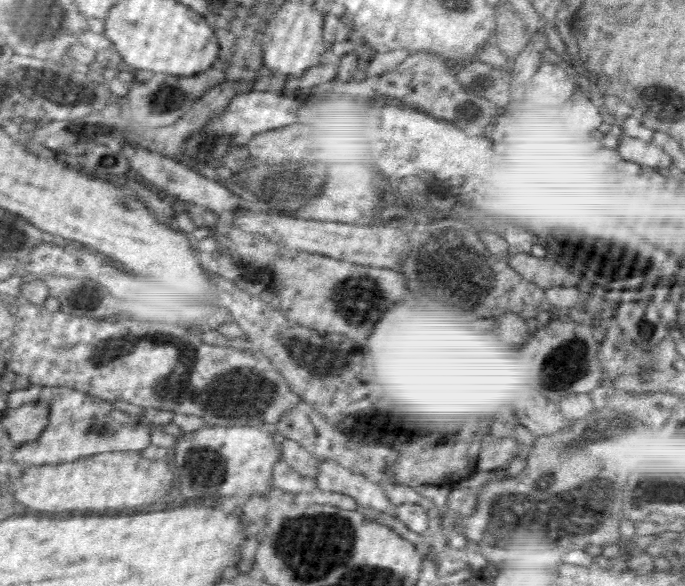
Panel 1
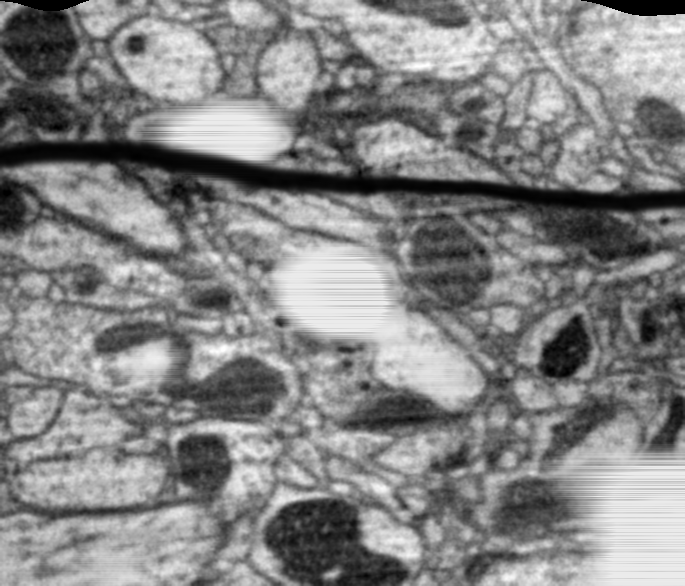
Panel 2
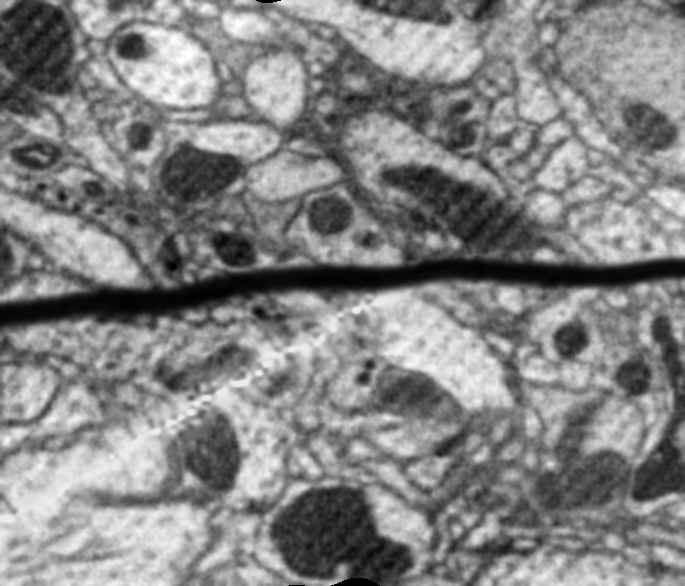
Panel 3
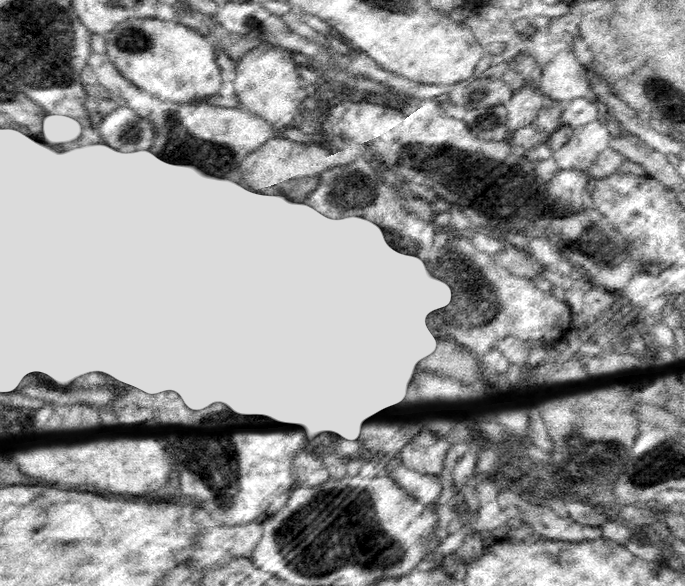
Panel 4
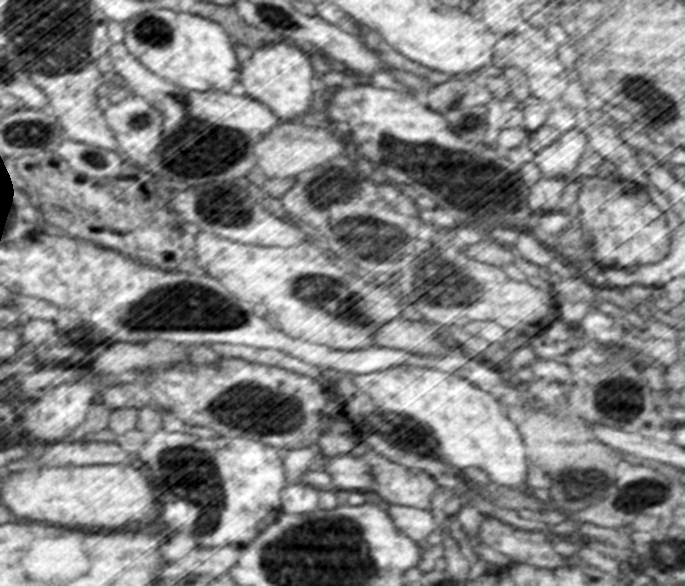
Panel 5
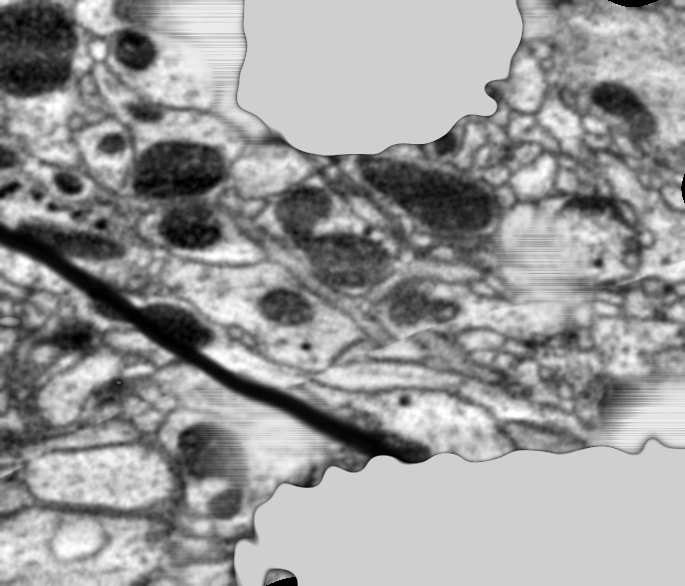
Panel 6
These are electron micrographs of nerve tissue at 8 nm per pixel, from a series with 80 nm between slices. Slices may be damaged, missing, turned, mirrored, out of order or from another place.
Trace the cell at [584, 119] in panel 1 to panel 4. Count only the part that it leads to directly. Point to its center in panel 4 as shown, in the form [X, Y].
[589, 141]

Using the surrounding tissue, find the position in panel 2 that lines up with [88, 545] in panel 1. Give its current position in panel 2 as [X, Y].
[88, 540]

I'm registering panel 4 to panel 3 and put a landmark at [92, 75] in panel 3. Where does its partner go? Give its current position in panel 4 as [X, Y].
[87, 67]

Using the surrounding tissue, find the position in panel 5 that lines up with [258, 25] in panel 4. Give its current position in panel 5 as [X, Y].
[272, 13]

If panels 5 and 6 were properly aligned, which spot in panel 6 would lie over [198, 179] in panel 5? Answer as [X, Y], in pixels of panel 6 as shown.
[173, 200]

